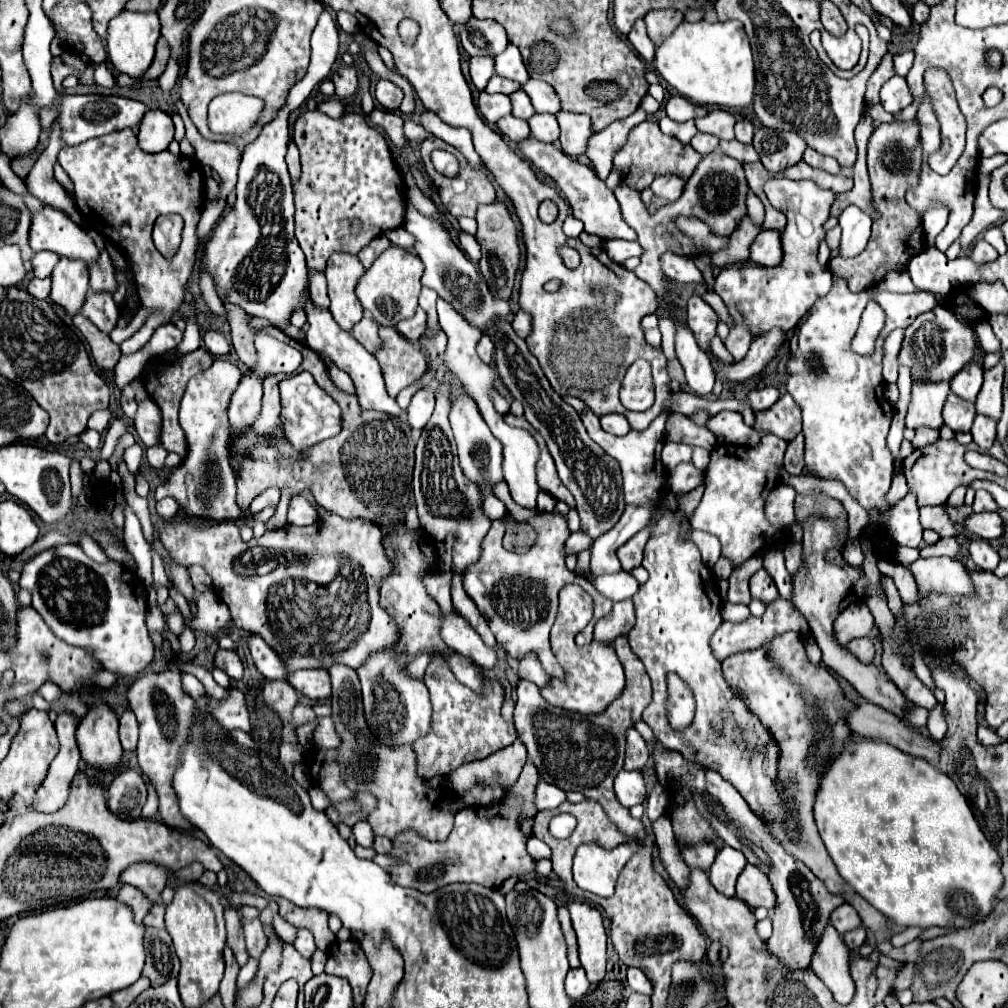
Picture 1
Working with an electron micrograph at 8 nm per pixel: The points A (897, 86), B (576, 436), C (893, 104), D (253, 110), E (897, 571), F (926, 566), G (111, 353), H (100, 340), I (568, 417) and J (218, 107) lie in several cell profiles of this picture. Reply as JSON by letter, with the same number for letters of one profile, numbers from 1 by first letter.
{"A":1,"B":2,"C":1,"D":3,"E":4,"F":5,"G":6,"H":6,"I":2,"J":3}

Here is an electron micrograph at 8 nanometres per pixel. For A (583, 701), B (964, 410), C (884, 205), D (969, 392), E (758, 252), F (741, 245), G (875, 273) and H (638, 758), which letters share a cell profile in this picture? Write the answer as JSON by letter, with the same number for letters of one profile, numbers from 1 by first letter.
{"A":1,"B":2,"C":3,"D":4,"E":5,"F":6,"G":3,"H":7}

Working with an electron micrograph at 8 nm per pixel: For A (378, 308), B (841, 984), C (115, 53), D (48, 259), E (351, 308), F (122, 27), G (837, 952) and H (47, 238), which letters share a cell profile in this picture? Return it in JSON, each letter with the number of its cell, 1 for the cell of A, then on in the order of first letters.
{"A":1,"B":2,"C":3,"D":4,"E":5,"F":3,"G":2,"H":6}

